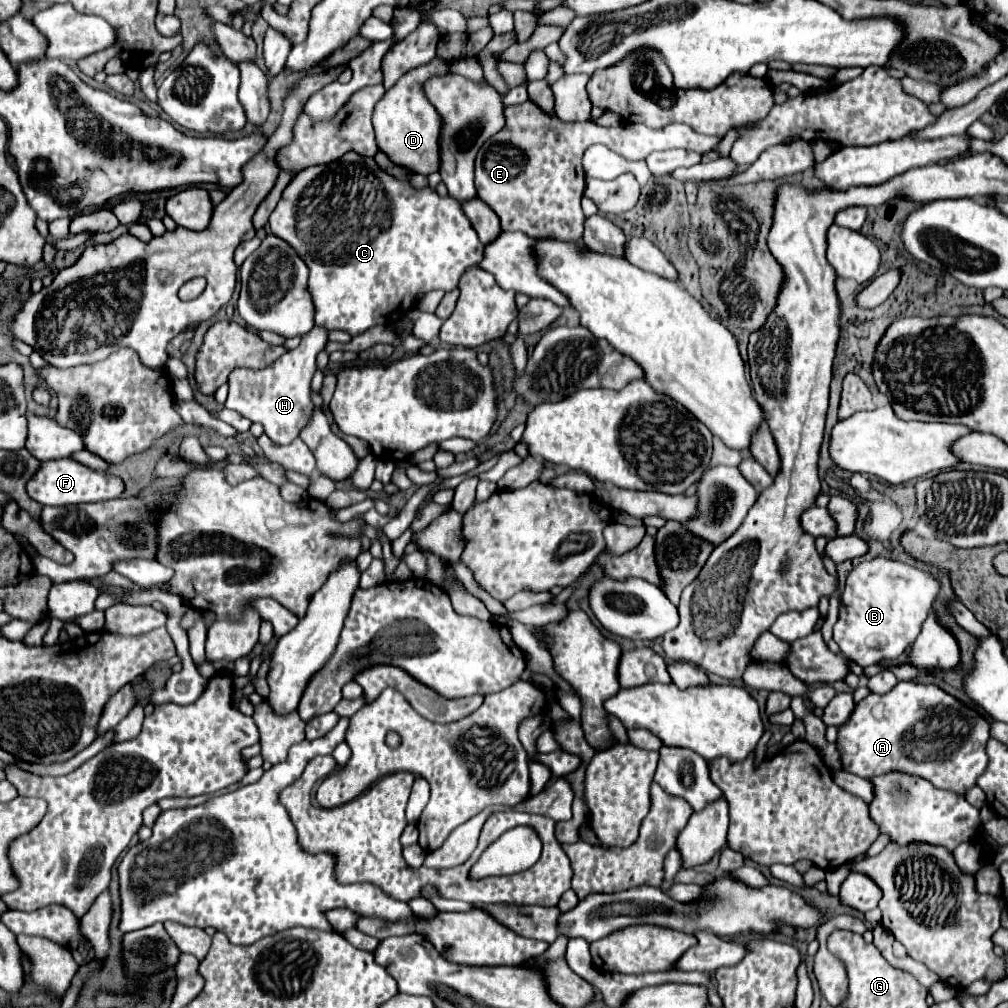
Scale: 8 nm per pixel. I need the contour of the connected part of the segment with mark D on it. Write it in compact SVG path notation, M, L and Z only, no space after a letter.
M434 57L430 63L424 63L420 67L410 69L404 73L394 87L390 87L384 97L376 103L372 123L376 131L376 143L378 147L398 165L408 167L414 173L430 175L438 171L440 167L440 131L442 131L442 119L438 111L434 111L434 105L428 101L424 93L424 83L432 77L444 77L450 75L450 63L442 57Z

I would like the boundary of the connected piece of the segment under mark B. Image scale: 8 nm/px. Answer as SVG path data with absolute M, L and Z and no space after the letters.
M886 557L862 561L846 579L840 615L834 625L834 641L848 659L862 667L898 659L918 637L922 619L930 613L938 593L940 581L930 571Z

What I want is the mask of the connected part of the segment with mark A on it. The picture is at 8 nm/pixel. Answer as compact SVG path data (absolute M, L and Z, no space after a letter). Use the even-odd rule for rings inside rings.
M900 681L892 691L878 695L868 693L852 711L850 719L838 731L838 751L842 755L844 771L864 779L886 775L892 771L908 773L930 781L934 787L948 789L956 795L966 795L976 785L976 779L988 767L986 743L990 739L990 721L974 707L964 705L932 683Z

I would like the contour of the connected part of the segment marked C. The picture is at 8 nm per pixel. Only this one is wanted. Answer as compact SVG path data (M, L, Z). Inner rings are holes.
M352 155L298 171L282 191L268 223L270 231L286 239L310 267L316 325L342 329L352 337L374 325L396 323L416 307L418 295L436 289L444 293L458 289L460 277L484 259L484 245L456 199L440 197L430 185L416 189L410 181L396 179L380 169L374 157Z

